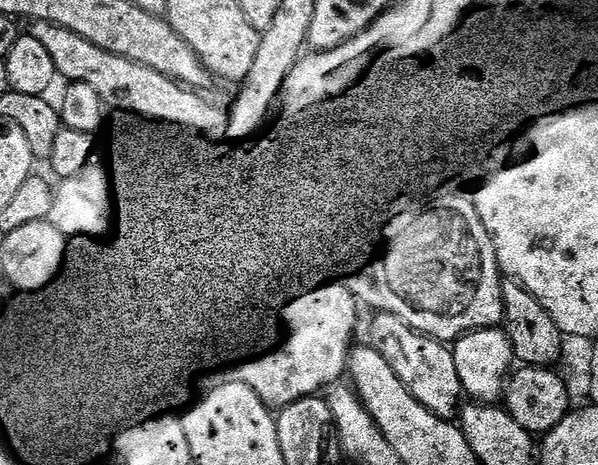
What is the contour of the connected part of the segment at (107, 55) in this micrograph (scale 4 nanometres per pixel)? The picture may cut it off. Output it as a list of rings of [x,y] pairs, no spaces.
[[[42,20],[35,21],[31,27],[31,36],[42,42],[54,62],[57,73],[61,77],[65,76],[65,81],[93,88],[100,101],[109,109],[133,112],[134,115],[140,116],[136,118],[145,118],[152,122],[162,120],[166,124],[194,128],[208,136],[227,137],[227,111],[211,104],[199,91],[166,78],[166,74],[158,74],[158,70],[150,70],[150,66],[142,66],[142,62],[130,62],[130,58],[122,58],[118,54],[102,50],[102,46],[86,42],[82,34],[74,34],[74,30],[66,30],[62,26]]]

